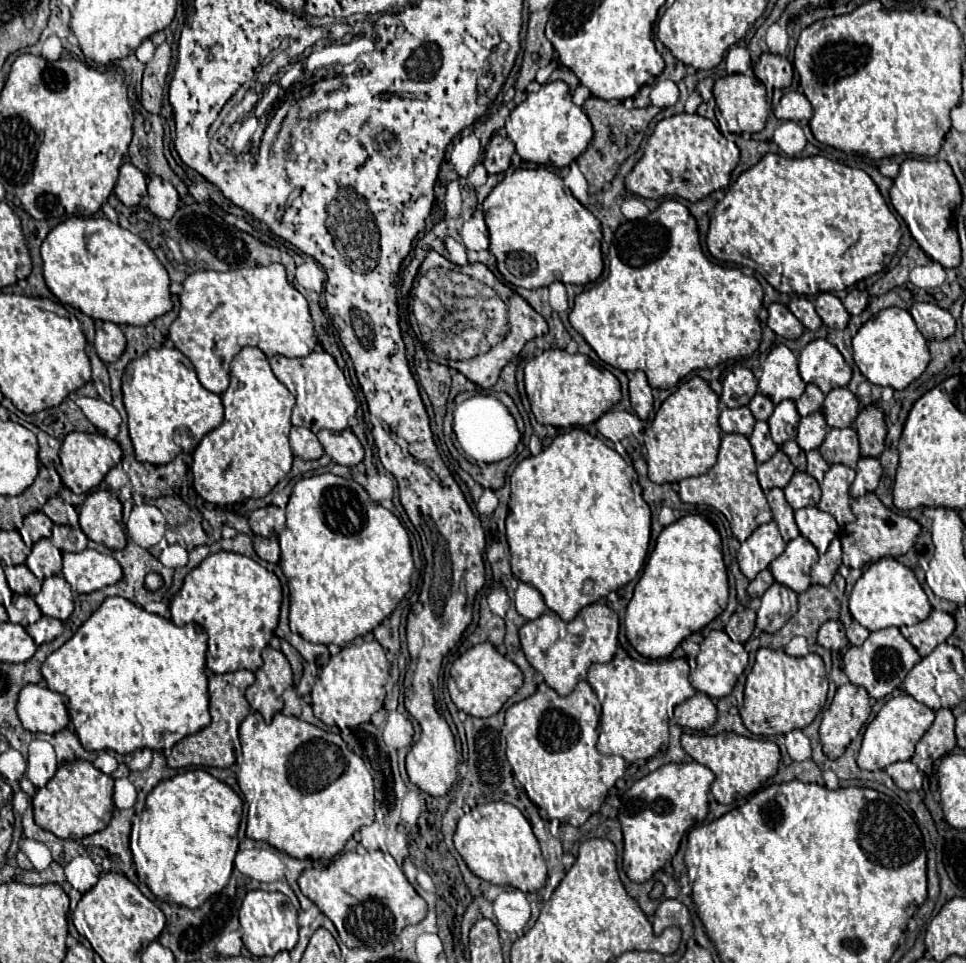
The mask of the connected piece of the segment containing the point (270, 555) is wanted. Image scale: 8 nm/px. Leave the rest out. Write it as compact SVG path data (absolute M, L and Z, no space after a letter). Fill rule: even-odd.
M253 537L255 553L267 561L267 563L277 563L279 561L279 541L277 537Z

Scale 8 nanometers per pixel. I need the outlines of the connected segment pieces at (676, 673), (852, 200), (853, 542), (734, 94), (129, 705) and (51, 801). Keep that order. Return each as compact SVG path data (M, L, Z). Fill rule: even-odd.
M615 657L609 663L595 663L589 669L589 685L593 687L599 703L603 705L599 723L599 737L597 749L603 755L619 755L627 763L635 763L637 759L651 759L659 749L669 742L669 719L674 713L674 708L693 697L697 691L689 683L689 665L685 658L669 659L663 658L663 661L635 661L631 657L619 659Z
M767 153L757 165L753 165L749 171L741 173L741 177L725 191L725 199L719 201L713 209L711 225L709 225L709 233L707 233L707 249L717 261L733 263L739 267L751 267L759 275L763 275L777 291L795 293L795 295L803 295L803 297L813 297L819 293L839 293L839 291L855 285L857 281L883 271L891 263L891 259L899 247L899 241L901 241L899 221L889 211L877 185L873 183L873 179L865 171L851 169L847 165L835 163L835 161L831 161L827 157L819 157L819 155L815 155L815 157L793 157L791 159L791 157L783 157L777 153Z
M873 493L855 499L851 503L851 509L857 519L845 525L845 529L839 535L839 541L843 547L843 565L851 569L861 569L863 565L873 563L883 557L905 555L915 545L917 535L919 535L919 523L913 521L911 517L889 511Z
M725 75L715 81L713 95L715 98L715 114L719 130L727 133L757 133L765 127L771 106L766 97L766 88L759 79L751 75Z
M107 597L77 633L45 659L41 673L51 691L69 699L69 717L85 751L111 749L121 755L137 749L169 751L183 737L211 723L205 651L207 633L195 623L177 627L123 597Z
M71 761L71 763L59 765L57 773L53 775L53 779L43 789L37 789L31 805L33 805L35 823L41 829L51 831L59 839L83 839L87 835L93 835L97 831L103 831L109 825L111 815L113 815L113 809L115 809L111 797L113 797L113 777L101 773L89 761Z

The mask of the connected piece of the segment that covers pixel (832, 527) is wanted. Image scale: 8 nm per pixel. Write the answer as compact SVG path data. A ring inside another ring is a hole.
M803 507L795 511L795 521L805 539L809 539L819 555L823 555L829 543L837 537L839 525L833 515L819 511L817 507Z

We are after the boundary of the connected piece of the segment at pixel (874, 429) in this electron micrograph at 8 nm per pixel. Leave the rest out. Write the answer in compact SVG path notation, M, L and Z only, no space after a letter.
M877 405L867 407L859 413L859 417L855 419L855 429L859 435L859 443L861 443L861 455L879 459L885 447L887 429L885 429L883 413L877 409Z

